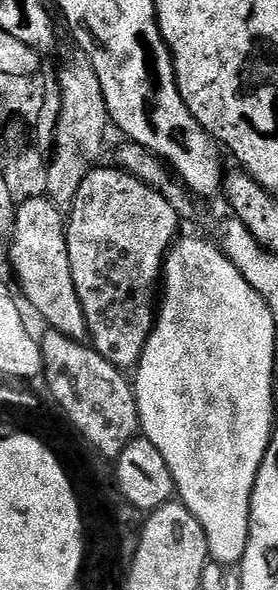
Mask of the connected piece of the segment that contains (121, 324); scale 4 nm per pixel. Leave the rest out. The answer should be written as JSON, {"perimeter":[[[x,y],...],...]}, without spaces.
{"perimeter":[[[92,172],[85,176],[81,188],[77,188],[77,196],[73,204],[69,207],[69,213],[66,215],[67,223],[67,247],[69,248],[69,268],[73,272],[73,284],[77,288],[77,296],[83,302],[83,311],[85,320],[89,327],[89,342],[94,349],[99,351],[102,358],[108,358],[114,366],[120,368],[138,367],[139,356],[147,343],[147,335],[155,327],[157,317],[157,282],[155,278],[162,279],[165,274],[165,255],[172,249],[173,239],[180,233],[181,221],[178,215],[172,213],[169,201],[158,197],[156,192],[150,189],[146,183],[133,180],[132,176],[124,172],[113,172],[115,174],[98,174]]]}

